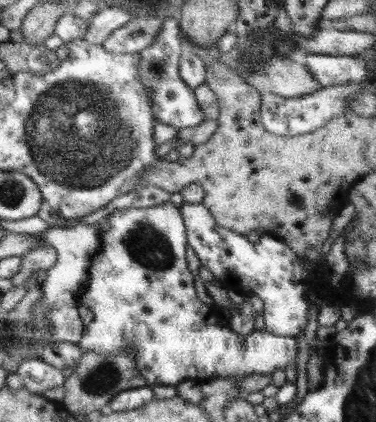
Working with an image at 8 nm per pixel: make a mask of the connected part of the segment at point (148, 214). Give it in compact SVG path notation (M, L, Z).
M164 202L160 205L151 207L130 207L127 209L115 209L107 215L105 222L99 225L99 245L97 252L92 256L90 267L88 267L88 281L86 281L85 290L79 295L79 304L85 305L93 313L93 320L85 326L83 336L77 343L84 352L91 351L100 355L118 355L123 353L125 349L135 347L135 364L138 372L146 379L147 386L176 386L182 381L192 379L199 385L210 384L215 379L228 379L228 377L238 377L245 379L249 374L271 375L276 369L292 364L297 358L297 343L295 336L278 336L266 330L258 330L252 332L246 337L242 337L240 333L236 333L229 326L228 318L220 312L221 307L214 304L206 306L196 296L194 289L194 278L192 271L188 268L186 262L186 243L187 233L181 206L176 206L172 202Z

